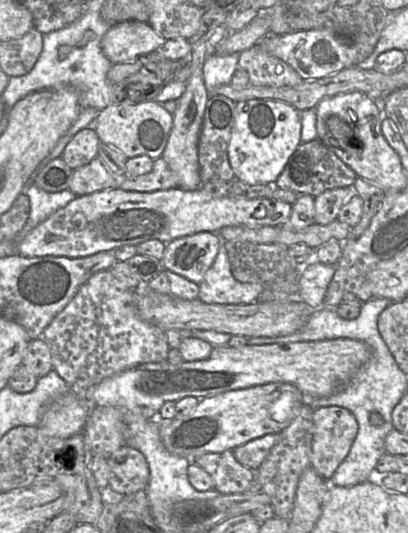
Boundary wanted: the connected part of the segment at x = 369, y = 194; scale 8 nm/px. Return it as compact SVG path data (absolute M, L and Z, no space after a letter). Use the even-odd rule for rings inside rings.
M358 177L353 186L357 195L362 199L363 210L361 220L351 229L347 240L358 239L365 232L385 197L383 189L363 178Z

